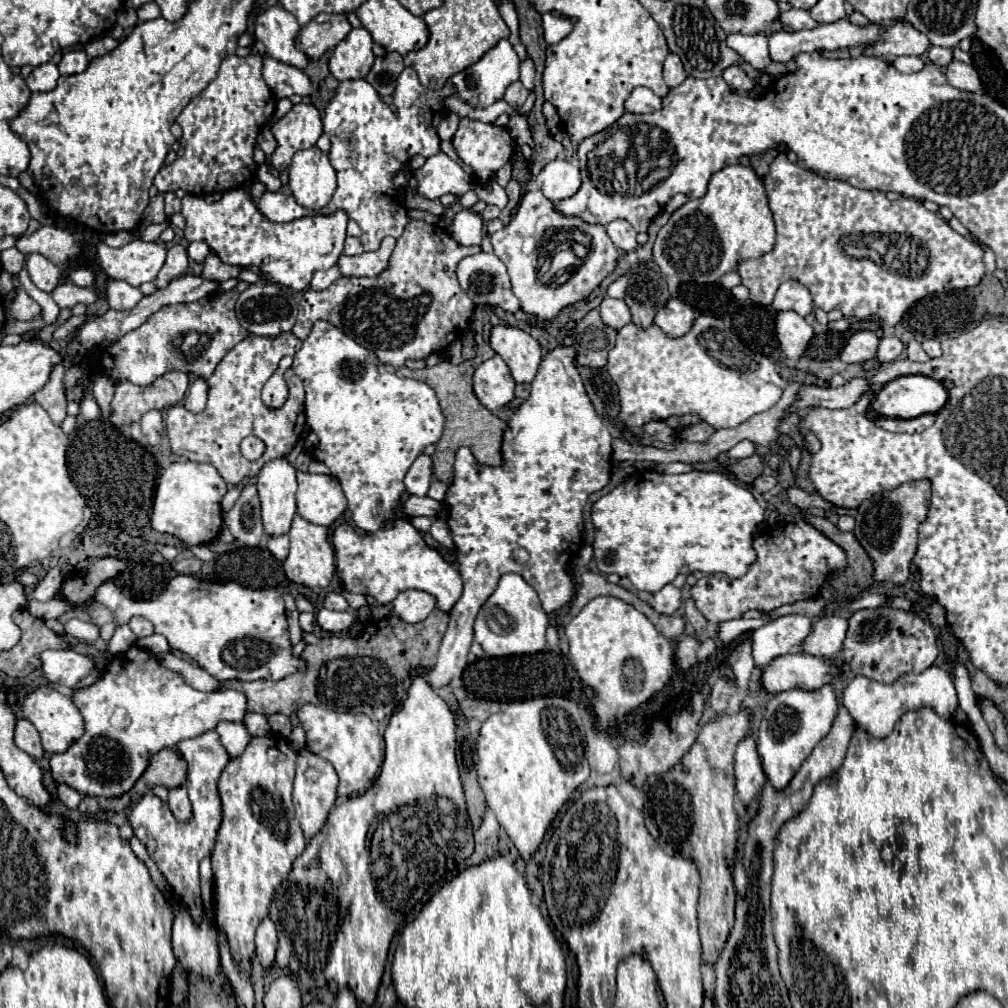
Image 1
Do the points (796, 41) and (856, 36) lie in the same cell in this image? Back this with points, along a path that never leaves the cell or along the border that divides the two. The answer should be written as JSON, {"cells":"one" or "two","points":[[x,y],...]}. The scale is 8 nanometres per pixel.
{"cells":"one","points":[[807,36],[837,33]]}

